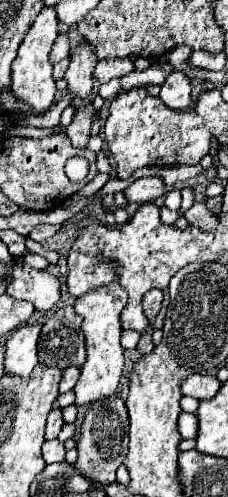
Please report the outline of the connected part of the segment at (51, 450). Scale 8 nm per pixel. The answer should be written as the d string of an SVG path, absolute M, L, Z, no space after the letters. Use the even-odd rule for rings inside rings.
M45 441L43 443L43 459L45 463L57 463L65 459L65 447L61 441Z

